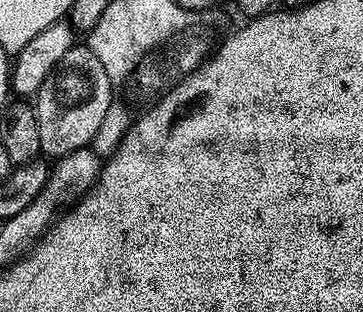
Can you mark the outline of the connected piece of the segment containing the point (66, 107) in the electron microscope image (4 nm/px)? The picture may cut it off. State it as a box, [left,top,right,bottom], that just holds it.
[34,45,114,159]

